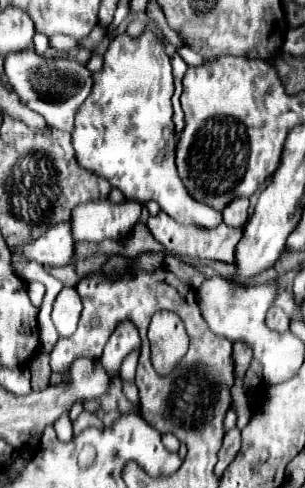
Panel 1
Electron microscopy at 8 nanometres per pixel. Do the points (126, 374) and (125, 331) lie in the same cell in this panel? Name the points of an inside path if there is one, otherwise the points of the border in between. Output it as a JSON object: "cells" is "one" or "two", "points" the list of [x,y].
{"cells":"two","points":[[119,375],[119,371],[122,362],[124,361],[124,358],[126,358],[126,356],[128,356],[130,352],[133,352],[134,350],[141,348]]}

